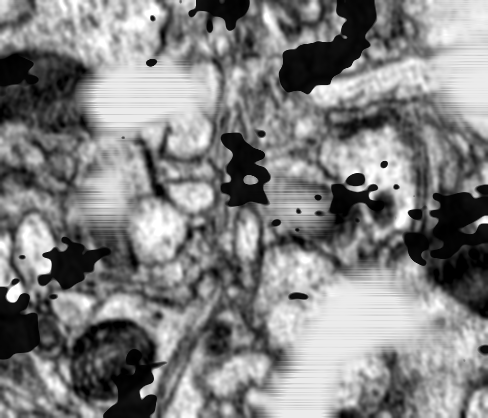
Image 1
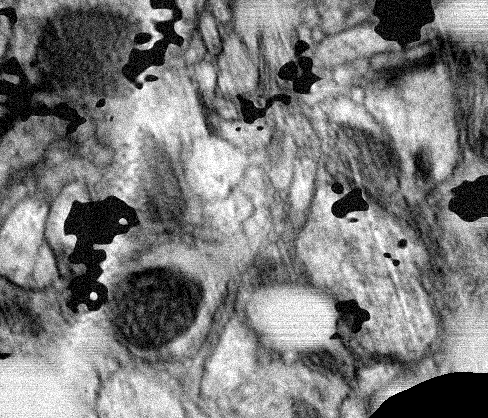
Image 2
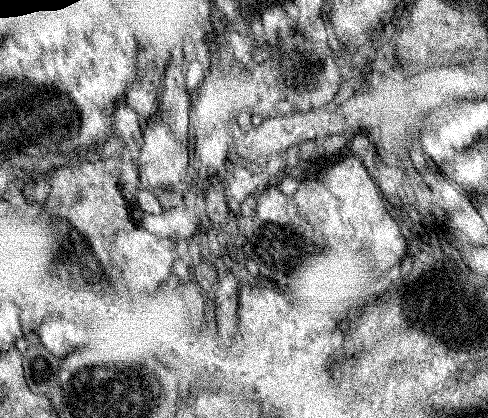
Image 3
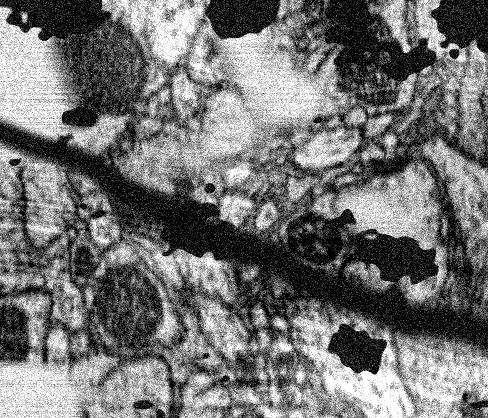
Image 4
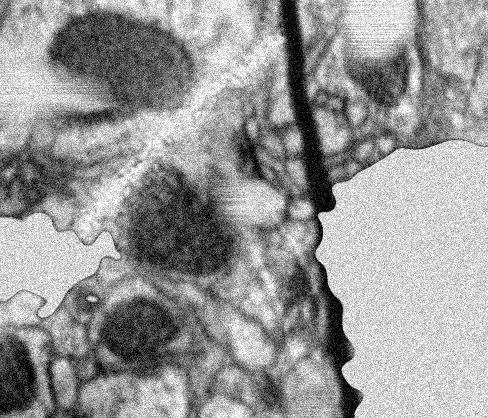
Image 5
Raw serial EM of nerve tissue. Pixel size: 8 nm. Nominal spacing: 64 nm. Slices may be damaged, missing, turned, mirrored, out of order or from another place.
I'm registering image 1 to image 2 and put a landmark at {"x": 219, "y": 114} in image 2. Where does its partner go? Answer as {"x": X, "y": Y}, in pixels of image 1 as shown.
{"x": 166, "y": 174}

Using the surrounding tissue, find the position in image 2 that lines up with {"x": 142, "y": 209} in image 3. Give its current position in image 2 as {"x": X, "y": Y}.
{"x": 221, "y": 115}

